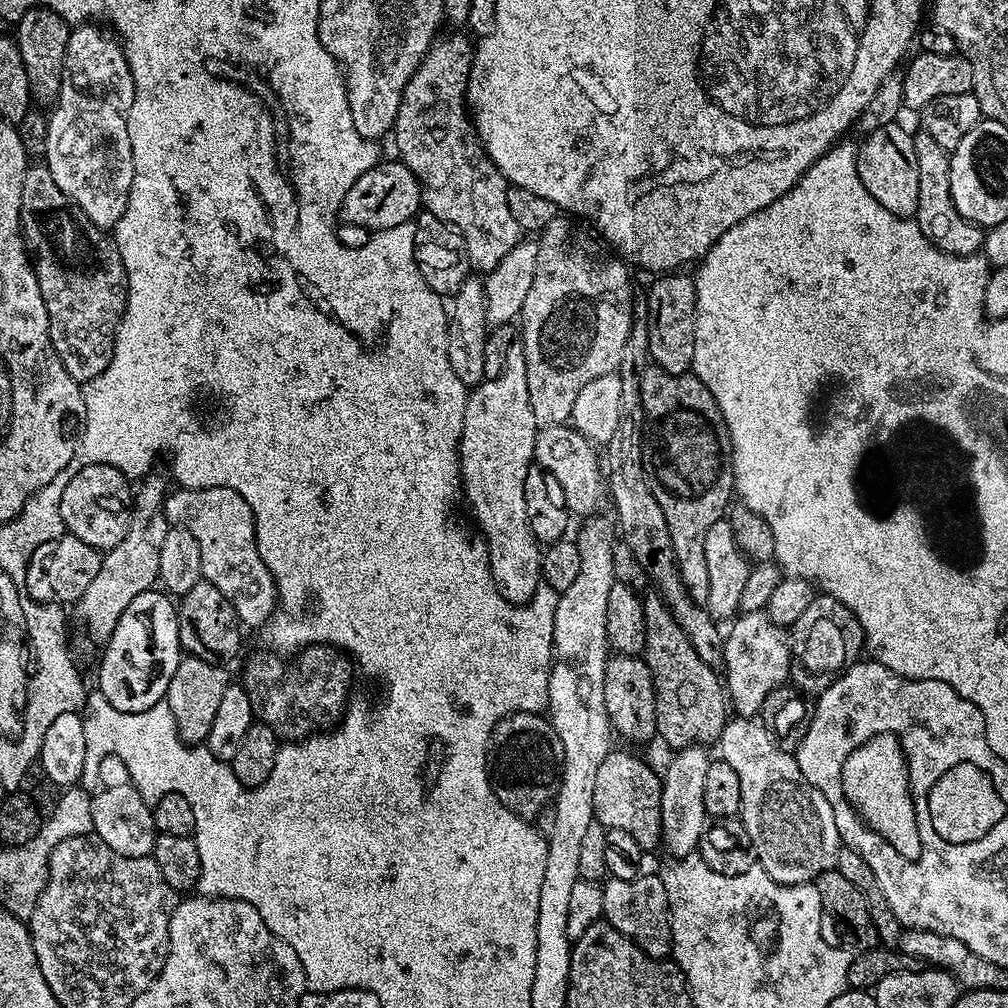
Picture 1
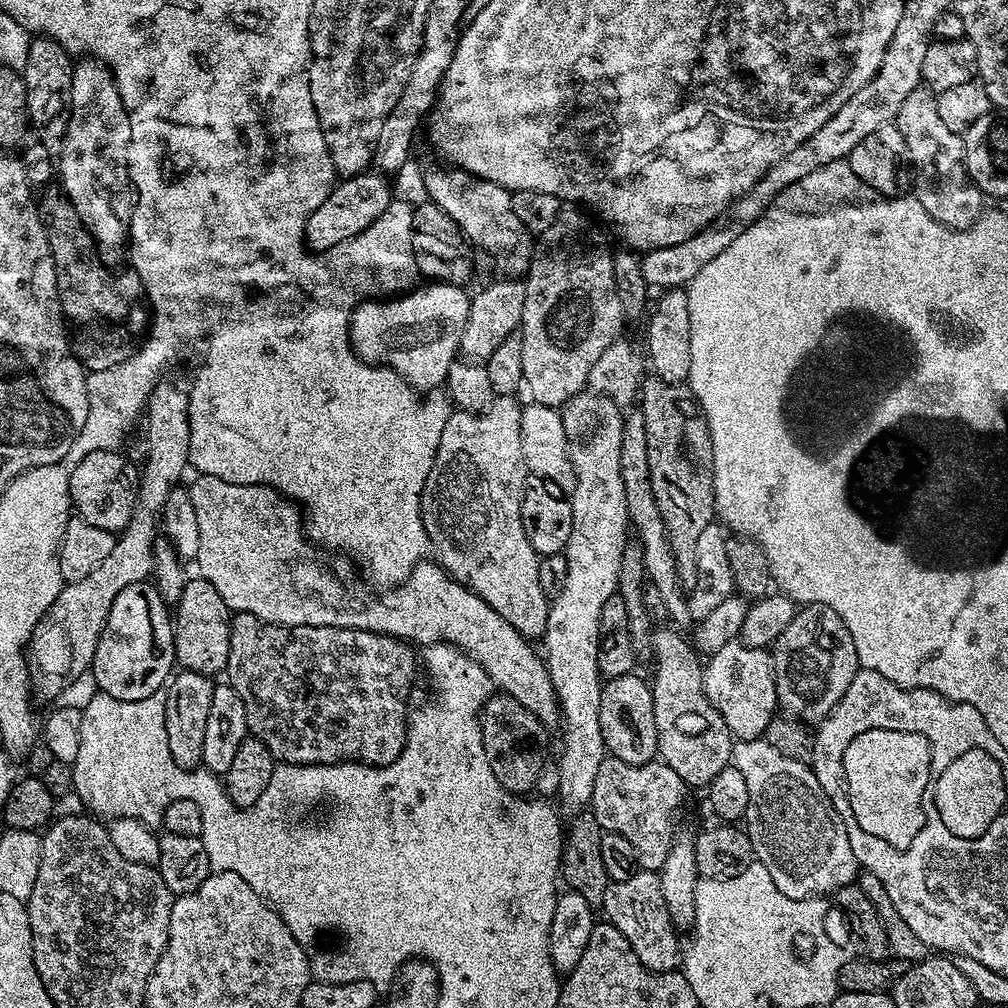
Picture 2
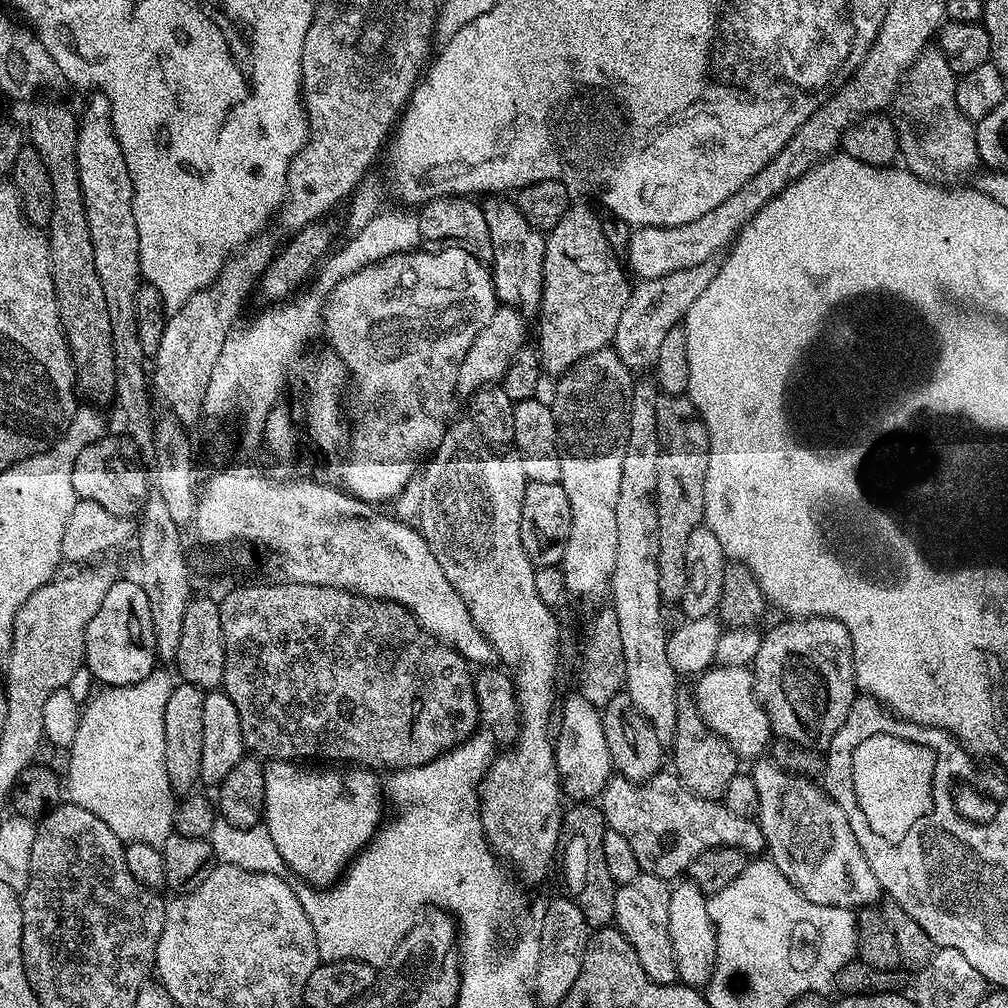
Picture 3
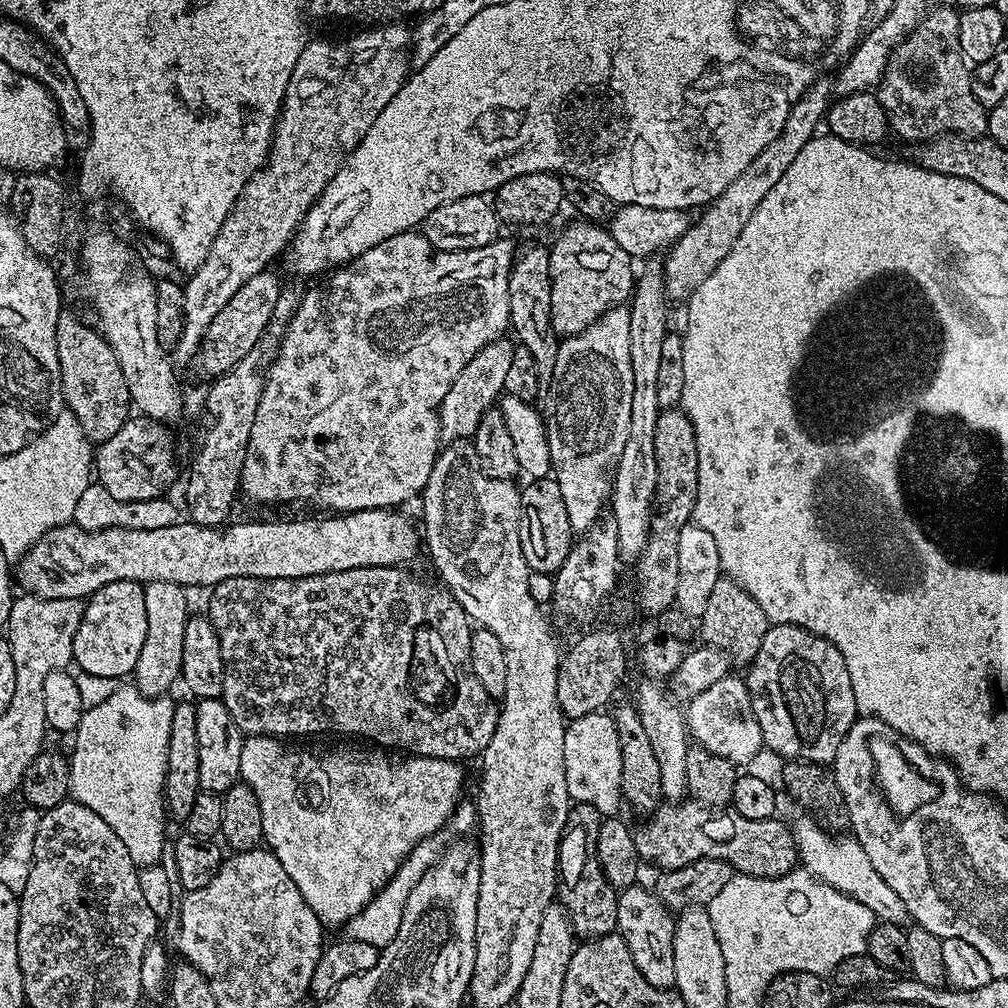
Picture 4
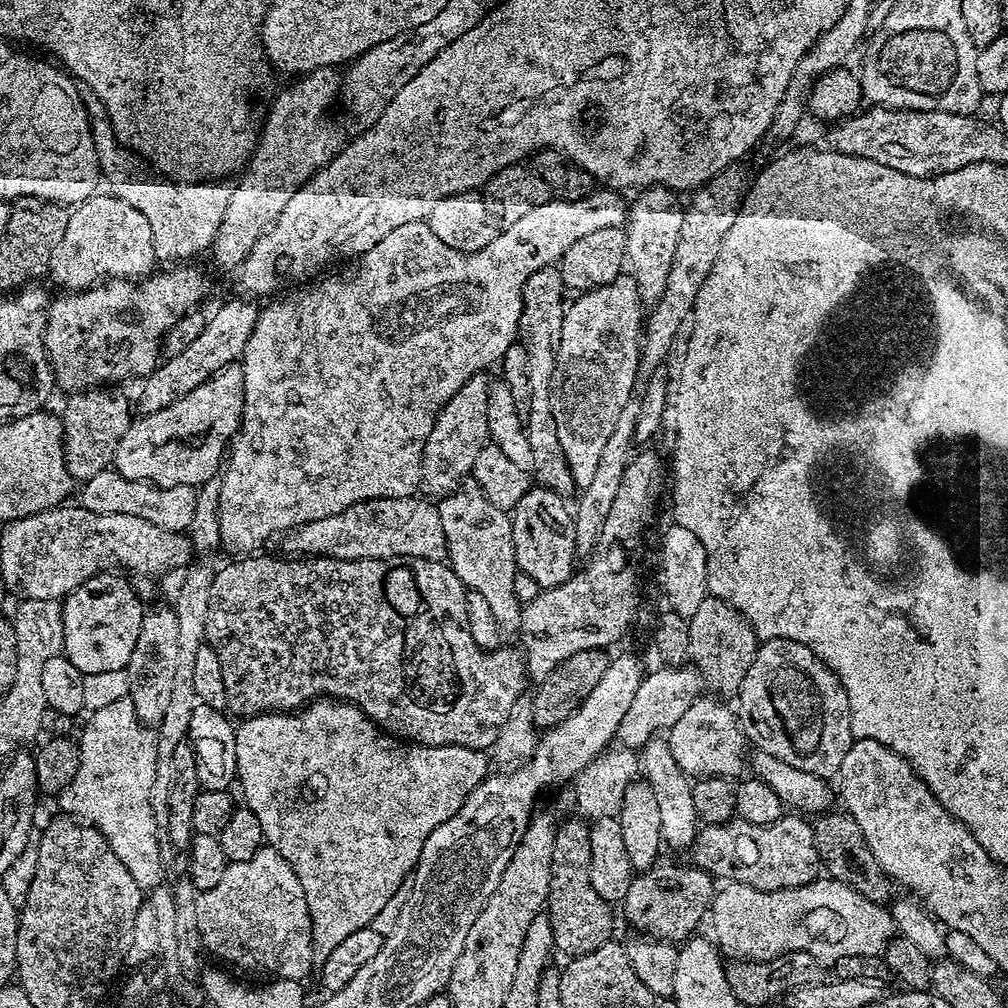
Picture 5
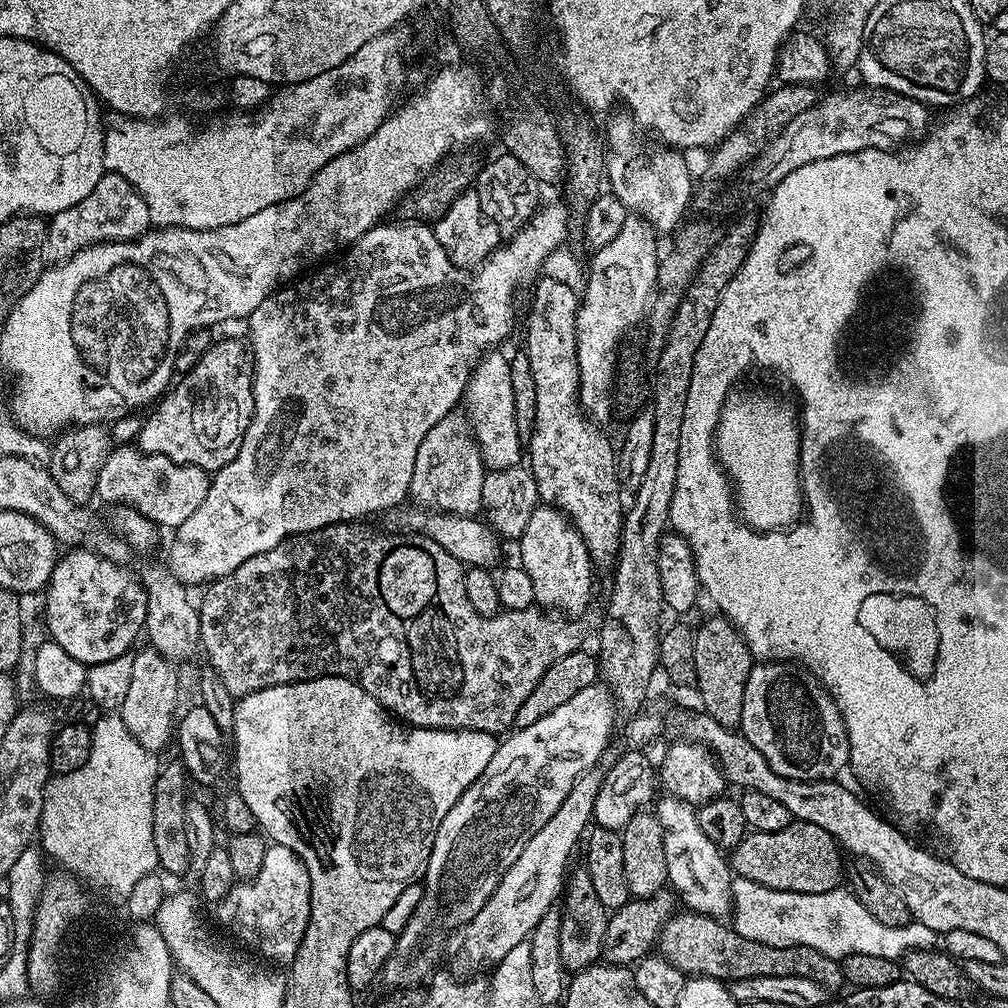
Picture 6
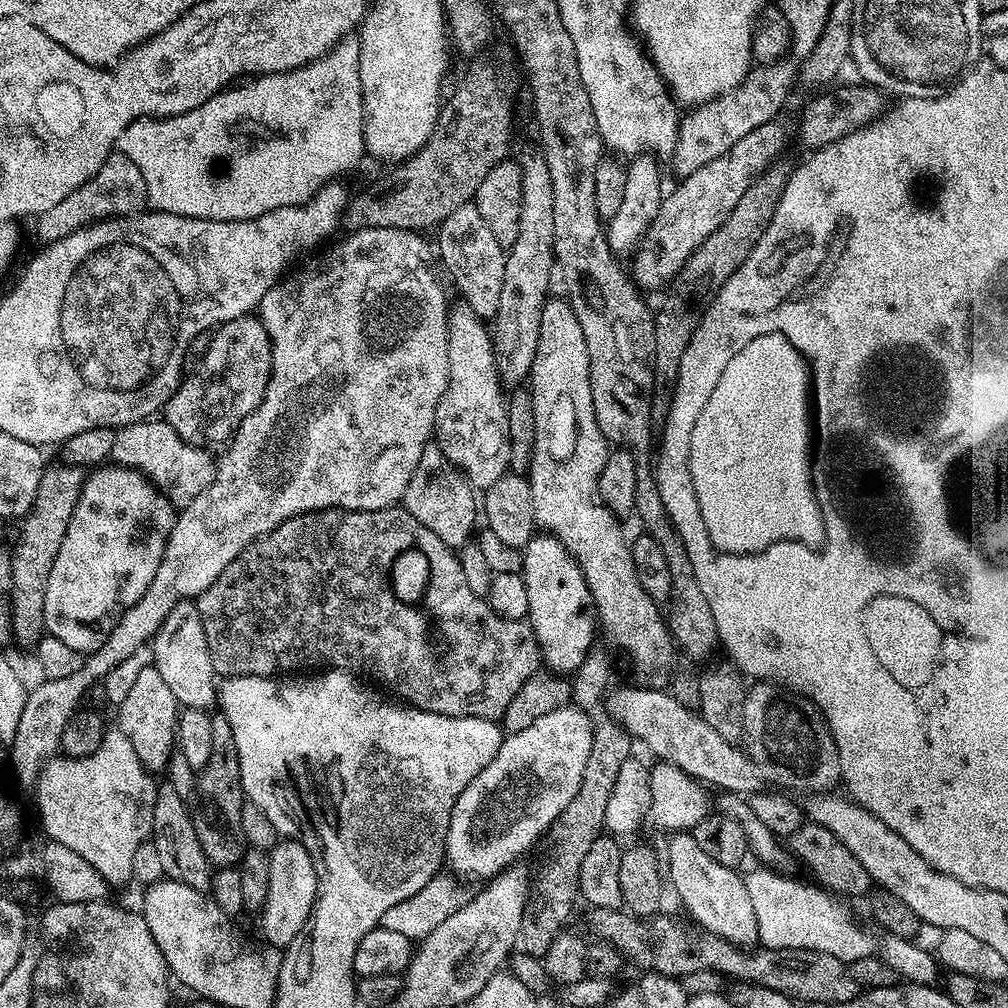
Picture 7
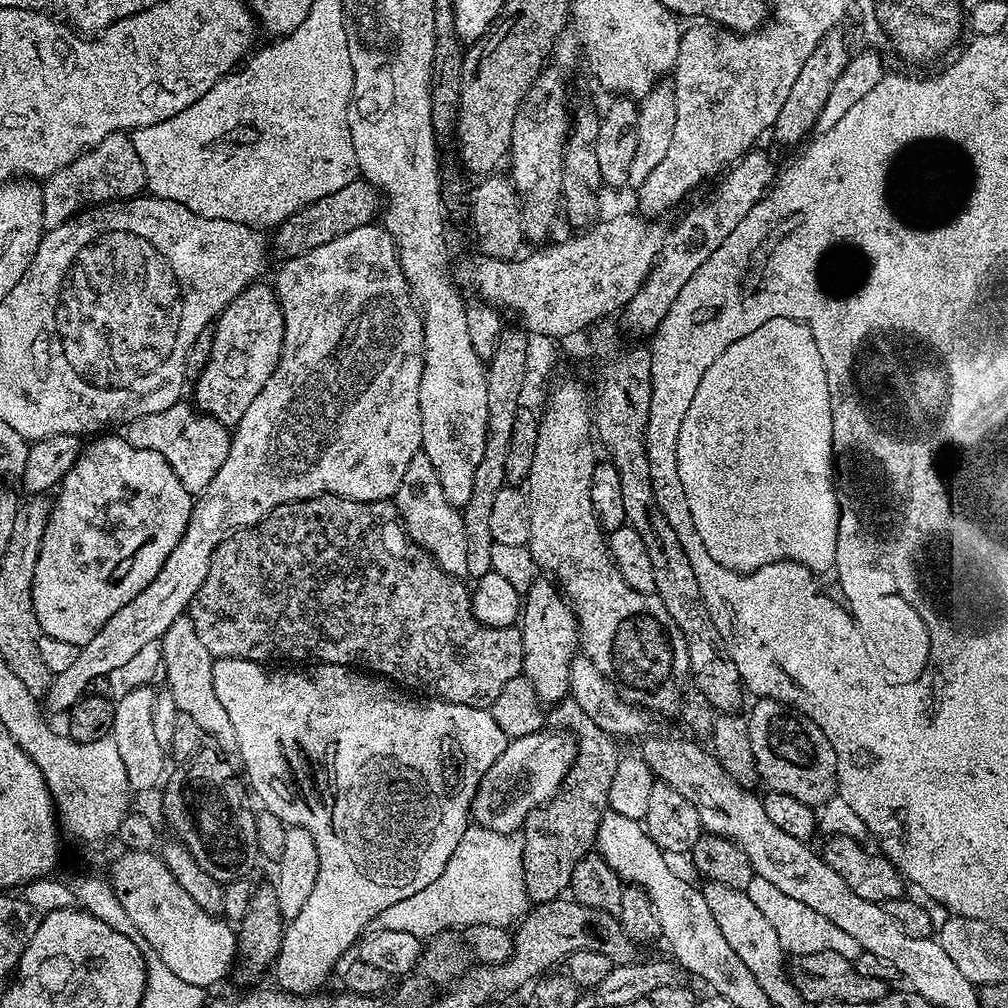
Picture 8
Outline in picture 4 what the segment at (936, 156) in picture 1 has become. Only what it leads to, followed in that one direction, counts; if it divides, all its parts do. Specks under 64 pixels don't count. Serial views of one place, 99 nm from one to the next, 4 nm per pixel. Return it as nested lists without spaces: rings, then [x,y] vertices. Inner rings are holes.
[[[937,6],[929,11],[918,27],[890,54],[875,94],[880,99],[880,105],[888,111],[889,129],[893,133],[897,132],[904,140],[927,142],[945,134],[980,138],[988,131],[988,112],[984,104],[974,98],[970,68],[958,46],[959,21],[955,7]]]

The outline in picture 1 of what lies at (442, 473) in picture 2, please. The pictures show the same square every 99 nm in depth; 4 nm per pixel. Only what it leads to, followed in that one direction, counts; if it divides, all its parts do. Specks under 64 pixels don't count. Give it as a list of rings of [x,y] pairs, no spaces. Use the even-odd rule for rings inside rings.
[[[523,343],[510,346],[506,354],[506,366],[502,374],[490,376],[480,381],[469,391],[464,421],[462,422],[462,438],[460,439],[460,482],[462,496],[468,499],[472,507],[472,516],[480,527],[479,535],[486,541],[488,549],[488,565],[492,571],[492,581],[500,589],[500,593],[511,604],[527,604],[542,583],[540,562],[542,545],[530,530],[530,522],[526,518],[526,474],[533,467],[536,455],[536,434],[538,425],[534,418],[534,410],[530,410],[530,390],[526,382],[526,354]]]

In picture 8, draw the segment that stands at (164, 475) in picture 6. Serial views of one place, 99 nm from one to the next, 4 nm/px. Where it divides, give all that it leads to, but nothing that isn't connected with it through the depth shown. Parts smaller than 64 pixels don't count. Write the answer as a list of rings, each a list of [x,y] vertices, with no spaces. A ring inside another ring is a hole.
[[[177,402],[158,414],[146,414],[136,420],[129,420],[126,438],[139,448],[158,450],[166,458],[166,462],[170,462],[186,490],[199,494],[206,490],[206,486],[210,486],[218,470],[222,470],[222,464],[228,457],[230,432],[222,422],[194,410],[191,403],[184,403]]]

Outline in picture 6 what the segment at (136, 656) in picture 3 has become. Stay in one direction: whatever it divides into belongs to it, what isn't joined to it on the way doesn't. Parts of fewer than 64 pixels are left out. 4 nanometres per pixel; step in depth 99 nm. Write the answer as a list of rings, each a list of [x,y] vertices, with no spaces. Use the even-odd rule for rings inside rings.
[[[83,546],[73,547],[57,559],[52,577],[43,593],[47,635],[66,654],[86,666],[108,662],[127,653],[136,639],[141,639],[146,618],[148,595],[127,567],[110,562]]]

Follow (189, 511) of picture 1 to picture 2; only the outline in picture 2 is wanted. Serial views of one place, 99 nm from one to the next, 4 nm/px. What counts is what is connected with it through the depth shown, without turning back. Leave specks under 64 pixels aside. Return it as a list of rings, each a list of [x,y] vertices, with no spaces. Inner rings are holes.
[[[197,475],[196,481],[190,484],[188,493],[194,502],[194,514],[198,514],[198,554],[194,561],[195,567],[200,567],[199,575],[203,579],[210,582],[210,586],[214,586],[214,590],[218,590],[218,594],[222,594],[222,602],[226,602],[226,606],[233,612],[246,612],[254,614],[261,623],[266,626],[271,624],[281,624],[284,628],[300,628],[305,624],[308,628],[353,628],[356,632],[376,632],[375,634],[383,634],[385,636],[394,636],[397,638],[411,638],[413,641],[421,640],[424,646],[431,645],[433,642],[444,641],[449,644],[455,644],[460,651],[467,653],[473,660],[477,660],[484,667],[489,681],[493,685],[496,684],[501,693],[510,695],[518,702],[522,702],[522,706],[526,706],[526,710],[530,710],[535,716],[539,716],[545,722],[552,722],[552,719],[558,716],[558,701],[556,698],[556,686],[550,674],[548,673],[548,665],[543,659],[536,657],[536,652],[531,648],[529,637],[523,636],[518,629],[510,626],[510,622],[506,622],[506,618],[502,614],[498,614],[493,610],[487,602],[481,598],[477,592],[473,592],[467,584],[462,584],[458,580],[453,580],[439,563],[421,562],[416,565],[416,569],[412,571],[403,582],[395,585],[391,590],[384,590],[380,596],[380,600],[372,592],[363,592],[356,584],[347,584],[344,580],[339,580],[326,565],[320,561],[317,545],[306,539],[306,524],[302,519],[302,512],[299,507],[289,497],[279,493],[275,488],[269,488],[267,484],[235,484],[234,482],[222,482],[222,478],[214,478],[213,476]]]

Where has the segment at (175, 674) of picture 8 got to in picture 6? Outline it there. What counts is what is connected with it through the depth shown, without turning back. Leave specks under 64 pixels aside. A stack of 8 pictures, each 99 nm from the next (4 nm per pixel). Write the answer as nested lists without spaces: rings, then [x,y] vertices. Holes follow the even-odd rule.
[[[163,563],[148,564],[141,572],[138,579],[148,595],[146,602],[146,618],[144,619],[144,632],[147,643],[170,662],[184,660],[192,656],[201,647],[200,643],[200,613],[194,600],[188,597],[189,589],[180,581],[172,577]]]

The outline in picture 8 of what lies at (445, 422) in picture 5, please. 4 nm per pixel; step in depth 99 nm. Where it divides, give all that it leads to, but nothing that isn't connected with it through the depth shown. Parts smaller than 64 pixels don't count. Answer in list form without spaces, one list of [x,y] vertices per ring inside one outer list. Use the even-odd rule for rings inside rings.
[[[423,450],[410,458],[410,466],[406,466],[406,474],[402,474],[402,482],[394,497],[396,509],[404,522],[409,538],[418,546],[422,546],[446,570],[446,574],[461,578],[468,576],[466,570],[466,530],[461,509],[456,508],[446,498],[446,490],[442,490],[442,482],[438,482],[438,470],[426,458]]]

